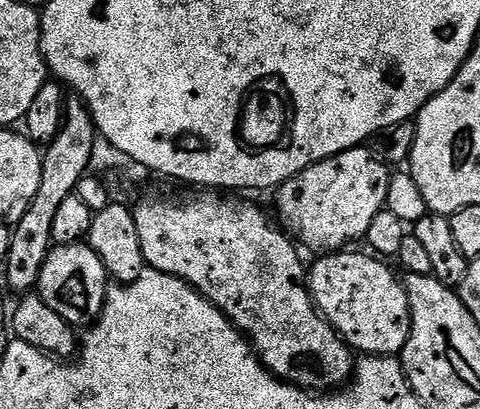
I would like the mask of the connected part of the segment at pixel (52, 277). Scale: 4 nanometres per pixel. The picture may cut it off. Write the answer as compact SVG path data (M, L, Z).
M88 242L72 243L71 245L56 245L50 250L47 261L43 261L43 273L39 277L36 290L43 301L63 317L63 321L73 324L74 328L85 329L96 323L105 304L105 293L111 286L109 274L105 271L103 261L90 249Z

